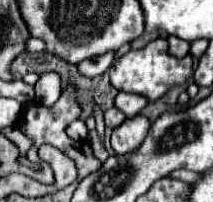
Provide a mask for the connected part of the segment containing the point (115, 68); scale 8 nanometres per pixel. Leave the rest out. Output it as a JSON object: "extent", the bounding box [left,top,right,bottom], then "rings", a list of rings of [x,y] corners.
{"extent":[109,39,193,101],"rings":[[[157,39],[157,41],[151,41],[149,45],[145,45],[143,49],[131,49],[123,57],[119,57],[111,65],[109,73],[111,73],[111,85],[115,89],[139,93],[139,95],[145,95],[149,101],[155,101],[159,97],[163,97],[169,91],[169,87],[181,85],[193,77],[193,59],[191,59],[191,55],[185,55],[181,59],[169,55],[167,39]]]}

